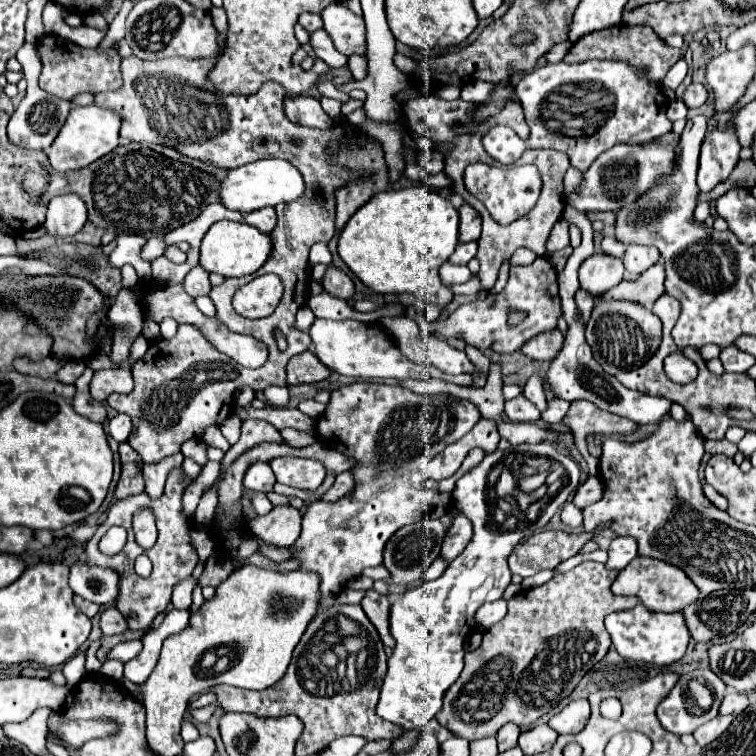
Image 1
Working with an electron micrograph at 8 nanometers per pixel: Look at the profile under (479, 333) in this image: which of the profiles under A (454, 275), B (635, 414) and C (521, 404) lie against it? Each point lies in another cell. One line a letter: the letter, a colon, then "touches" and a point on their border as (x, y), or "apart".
A: apart
B: touches (558, 294)
C: apart

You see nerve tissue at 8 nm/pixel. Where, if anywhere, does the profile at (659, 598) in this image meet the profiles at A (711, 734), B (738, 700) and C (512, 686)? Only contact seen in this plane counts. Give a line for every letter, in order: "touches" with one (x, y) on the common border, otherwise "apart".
A: apart
B: apart
C: touches (621, 594)

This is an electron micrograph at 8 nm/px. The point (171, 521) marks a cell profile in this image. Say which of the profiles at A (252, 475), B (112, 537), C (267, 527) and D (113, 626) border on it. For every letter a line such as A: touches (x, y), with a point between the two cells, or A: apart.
A: apart
B: touches (121, 548)
C: apart
D: touches (122, 616)

